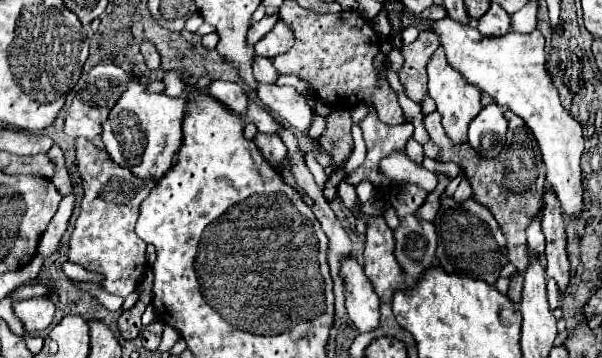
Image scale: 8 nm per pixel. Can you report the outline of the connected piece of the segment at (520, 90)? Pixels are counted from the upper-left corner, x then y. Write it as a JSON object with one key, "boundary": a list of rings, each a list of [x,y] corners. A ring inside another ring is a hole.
{"boundary":[[[450,18],[436,20],[432,30],[440,34],[448,62],[466,76],[468,82],[476,84],[480,92],[488,94],[500,106],[506,106],[530,126],[542,152],[546,166],[546,180],[556,192],[566,216],[578,216],[582,212],[582,184],[580,184],[580,156],[584,150],[582,126],[566,114],[558,100],[558,92],[550,82],[544,62],[544,36],[540,30],[530,34],[504,34],[500,38],[486,38],[478,34],[474,26],[462,26]],[[572,124],[572,136],[570,136]]]}

